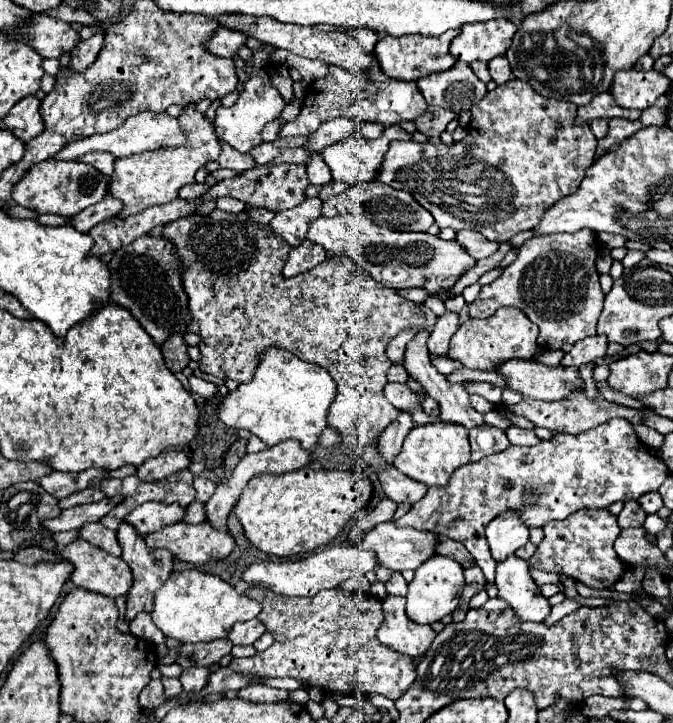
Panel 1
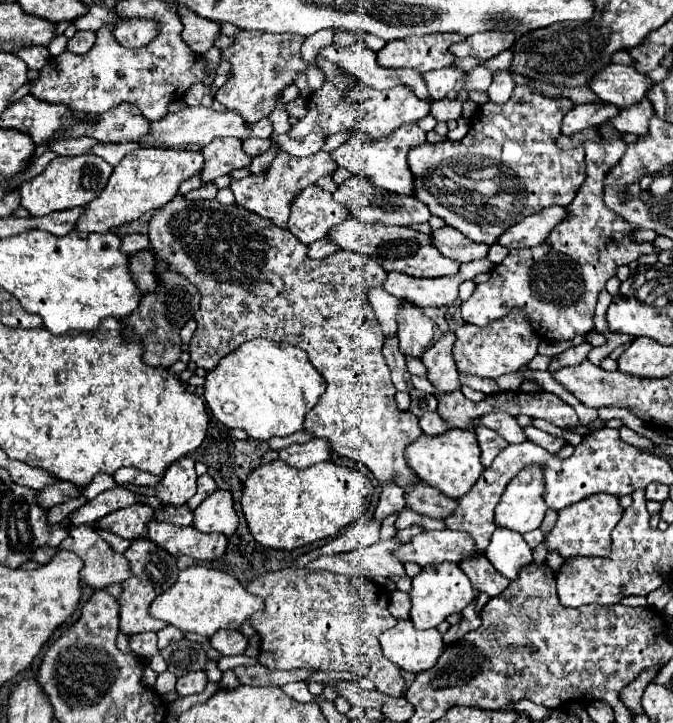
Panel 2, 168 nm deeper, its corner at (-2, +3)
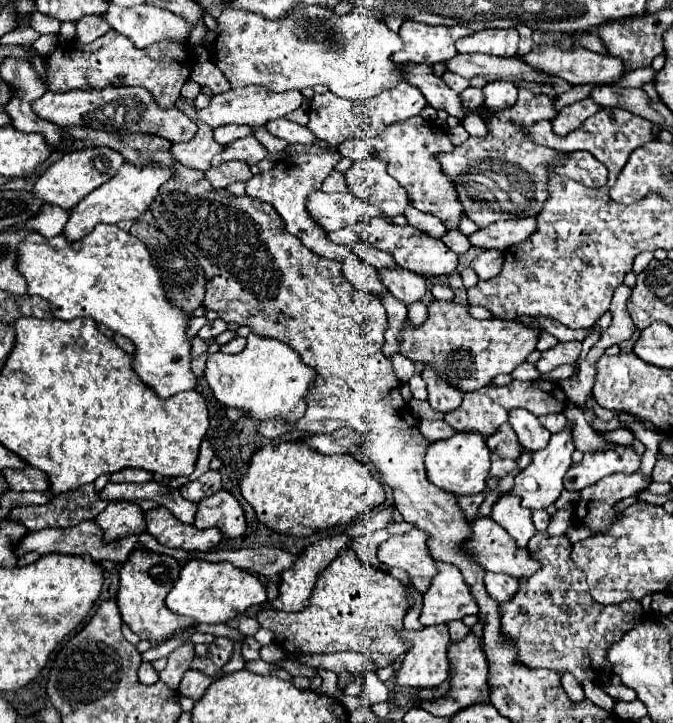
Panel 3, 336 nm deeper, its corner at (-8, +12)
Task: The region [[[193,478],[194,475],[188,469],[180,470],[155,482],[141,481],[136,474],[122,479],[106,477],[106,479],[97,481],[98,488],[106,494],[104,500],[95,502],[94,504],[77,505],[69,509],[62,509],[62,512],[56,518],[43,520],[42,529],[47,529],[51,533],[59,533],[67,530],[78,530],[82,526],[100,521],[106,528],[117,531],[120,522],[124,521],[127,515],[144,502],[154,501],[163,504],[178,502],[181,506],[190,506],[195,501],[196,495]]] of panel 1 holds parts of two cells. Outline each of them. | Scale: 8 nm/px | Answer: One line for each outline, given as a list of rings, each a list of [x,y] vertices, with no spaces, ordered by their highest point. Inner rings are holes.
[[[180,470],[161,478],[159,481],[147,482],[141,481],[138,479],[136,474],[129,475],[126,478],[115,478],[115,477],[106,477],[97,481],[97,486],[103,493],[106,494],[106,497],[120,497],[121,501],[118,502],[113,509],[107,515],[103,516],[103,519],[100,522],[103,523],[103,526],[110,528],[110,530],[117,531],[120,526],[120,522],[124,521],[127,515],[129,515],[137,506],[141,506],[144,502],[154,501],[161,502],[163,504],[173,504],[178,502],[181,506],[188,507],[195,501],[196,490],[193,486],[194,475],[190,470]]]
[[[105,497],[104,500],[94,504],[62,509],[62,512],[56,518],[43,520],[42,529],[47,529],[51,533],[81,529],[82,526],[87,524],[99,522],[120,501],[120,497]]]

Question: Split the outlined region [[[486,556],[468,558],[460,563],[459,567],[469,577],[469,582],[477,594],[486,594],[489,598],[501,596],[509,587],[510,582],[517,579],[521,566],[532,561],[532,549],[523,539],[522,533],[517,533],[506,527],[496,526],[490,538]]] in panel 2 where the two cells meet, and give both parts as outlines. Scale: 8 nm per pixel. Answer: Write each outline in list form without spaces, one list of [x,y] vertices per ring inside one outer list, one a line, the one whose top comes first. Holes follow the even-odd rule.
[[[496,526],[485,552],[493,568],[510,579],[510,582],[517,579],[521,566],[532,561],[532,549],[523,539],[522,533],[506,527]]]
[[[486,556],[468,558],[459,567],[469,577],[469,582],[477,594],[486,594],[489,598],[501,596],[509,587],[510,579],[501,575],[486,559]]]

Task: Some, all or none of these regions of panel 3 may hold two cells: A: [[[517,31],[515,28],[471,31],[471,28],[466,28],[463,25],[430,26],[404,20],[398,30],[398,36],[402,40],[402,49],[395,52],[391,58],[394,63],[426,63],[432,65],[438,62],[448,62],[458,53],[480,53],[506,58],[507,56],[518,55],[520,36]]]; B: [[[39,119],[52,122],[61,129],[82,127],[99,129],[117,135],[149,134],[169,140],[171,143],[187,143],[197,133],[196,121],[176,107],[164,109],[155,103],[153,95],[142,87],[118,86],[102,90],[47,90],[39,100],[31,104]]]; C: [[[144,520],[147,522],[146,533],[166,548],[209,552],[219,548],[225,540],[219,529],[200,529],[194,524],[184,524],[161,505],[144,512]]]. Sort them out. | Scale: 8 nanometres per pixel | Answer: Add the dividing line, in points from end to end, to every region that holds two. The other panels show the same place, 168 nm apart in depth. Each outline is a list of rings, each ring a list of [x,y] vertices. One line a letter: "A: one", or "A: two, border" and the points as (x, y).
A: two, border (474, 32), (463, 36), (455, 43), (457, 53)
B: one
C: one

